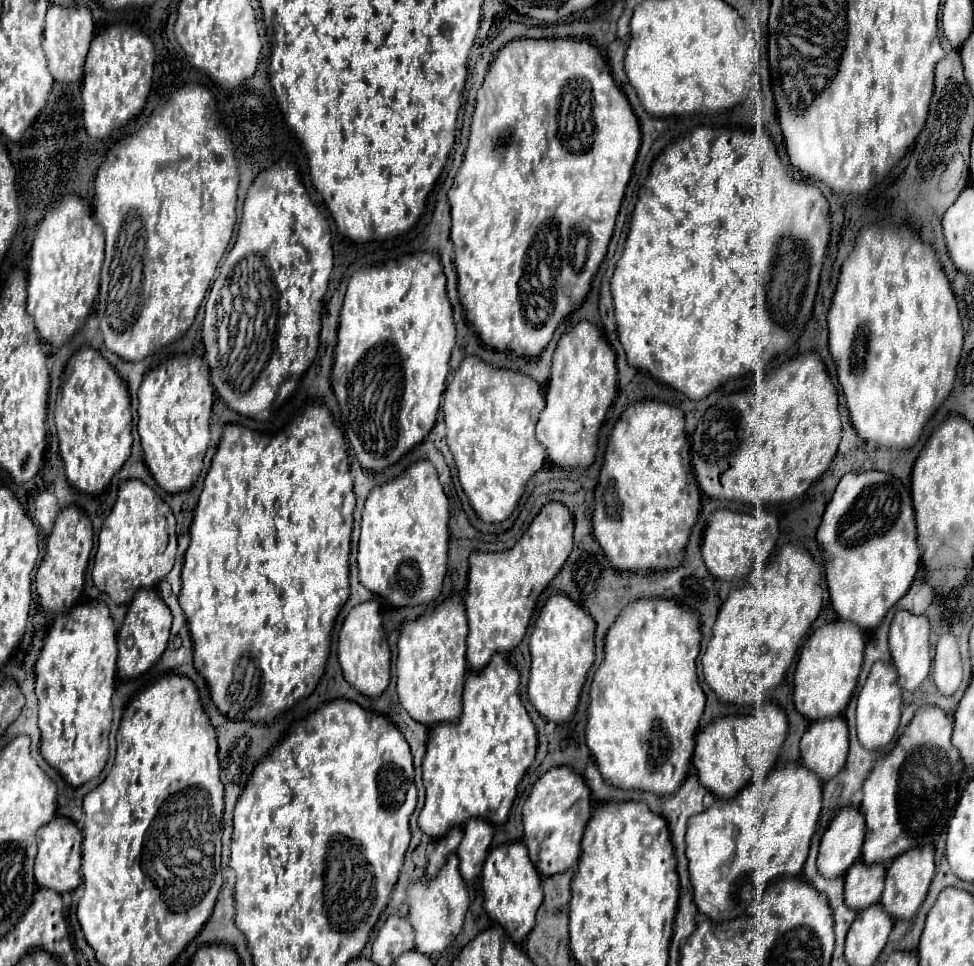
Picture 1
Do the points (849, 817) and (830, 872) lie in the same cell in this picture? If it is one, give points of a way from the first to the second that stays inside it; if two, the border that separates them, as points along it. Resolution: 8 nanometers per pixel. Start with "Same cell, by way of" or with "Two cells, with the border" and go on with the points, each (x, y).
Same cell, by way of (835, 838)

